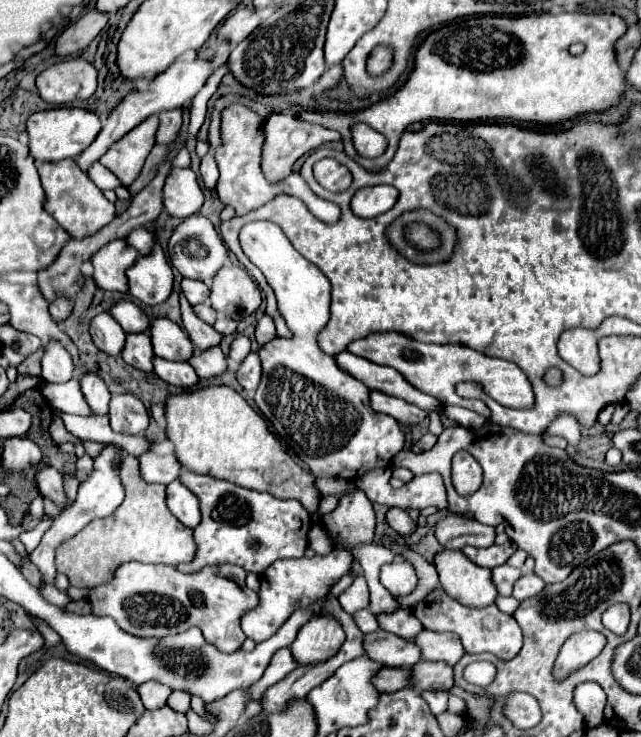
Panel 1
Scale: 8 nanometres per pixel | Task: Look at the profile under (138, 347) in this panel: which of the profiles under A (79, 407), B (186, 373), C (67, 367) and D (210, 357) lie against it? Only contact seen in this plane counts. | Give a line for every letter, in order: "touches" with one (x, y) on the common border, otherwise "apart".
A: apart
B: touches (153, 364)
C: apart
D: apart

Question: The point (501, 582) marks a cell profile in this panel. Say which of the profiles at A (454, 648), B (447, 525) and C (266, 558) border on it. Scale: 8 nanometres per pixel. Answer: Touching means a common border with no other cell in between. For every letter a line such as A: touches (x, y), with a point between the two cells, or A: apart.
A: apart
B: apart
C: apart

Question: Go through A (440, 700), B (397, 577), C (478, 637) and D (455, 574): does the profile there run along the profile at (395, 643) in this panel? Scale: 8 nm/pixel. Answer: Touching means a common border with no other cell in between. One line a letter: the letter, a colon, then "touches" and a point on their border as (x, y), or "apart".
A: apart
B: apart
C: apart
D: apart

